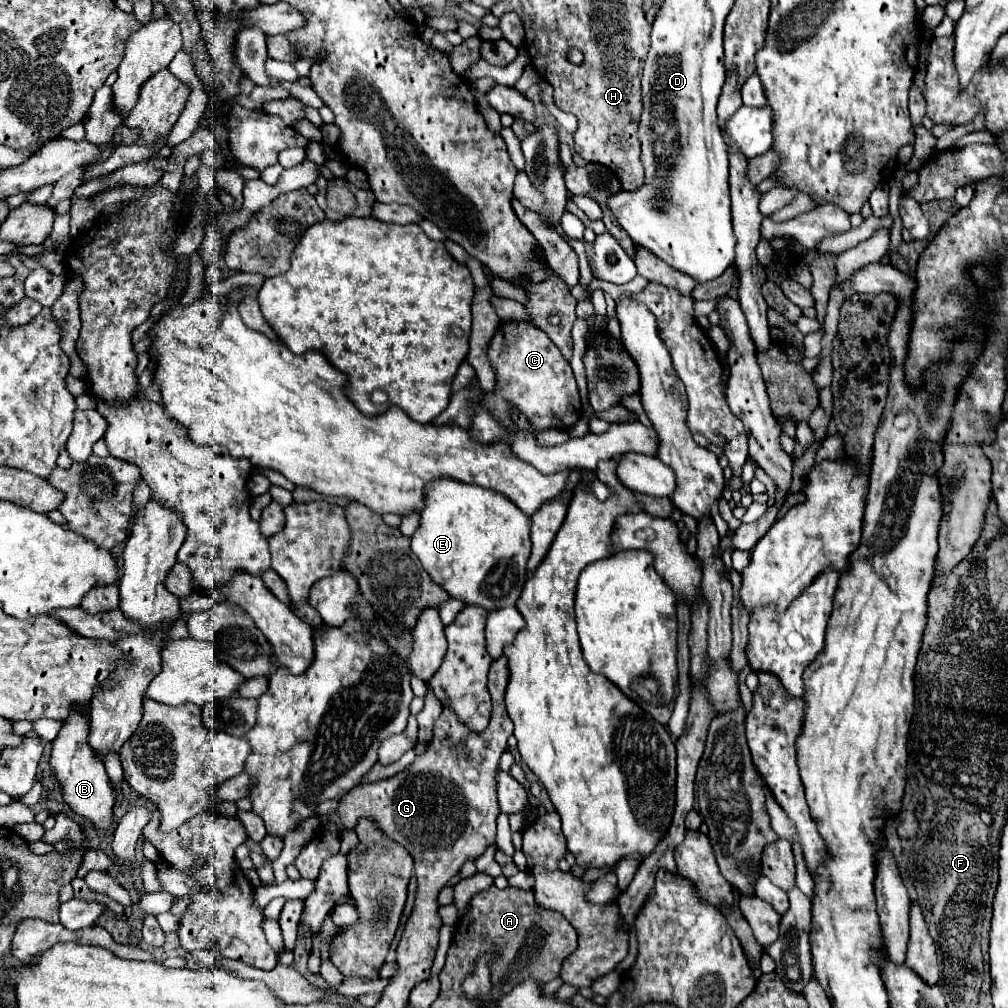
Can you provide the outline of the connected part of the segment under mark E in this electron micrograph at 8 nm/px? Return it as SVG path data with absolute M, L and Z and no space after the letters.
M437 479L427 485L421 525L411 539L411 551L419 557L431 579L451 597L479 605L487 611L515 605L525 585L531 519L507 497L479 485L463 485L453 479Z

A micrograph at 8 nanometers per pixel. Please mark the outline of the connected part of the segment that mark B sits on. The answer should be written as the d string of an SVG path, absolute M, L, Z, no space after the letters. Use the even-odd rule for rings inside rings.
M71 715L67 723L63 723L59 737L53 741L51 767L55 771L57 783L63 793L63 801L69 805L73 813L91 821L99 835L109 835L113 831L113 807L115 793L111 781L105 773L105 767L99 759L95 759L95 751L87 743L89 735L89 719L87 715Z

